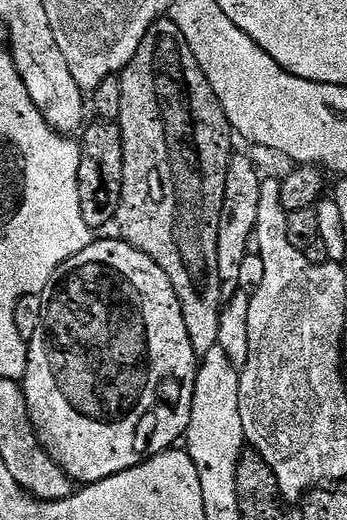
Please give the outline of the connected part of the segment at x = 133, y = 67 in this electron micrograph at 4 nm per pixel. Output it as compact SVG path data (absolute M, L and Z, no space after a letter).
M172 17L158 18L155 24L151 24L151 28L147 28L147 36L143 36L135 56L125 65L119 77L123 84L123 105L120 106L117 117L123 144L123 184L115 226L121 229L119 234L124 241L139 248L139 252L151 256L151 260L155 260L155 264L159 264L163 272L167 272L167 280L171 280L175 288L175 296L179 300L179 308L183 312L183 324L187 324L187 336L191 340L191 348L198 356L202 356L211 351L211 348L218 346L220 318L223 315L221 281L217 271L219 268L217 245L219 244L219 216L223 212L223 196L227 188L227 168L235 153L233 128L223 112L223 104L219 104L219 96L215 96L203 68L199 68L199 60L195 60L195 52L191 52L187 40L183 40L183 32L179 32Z

